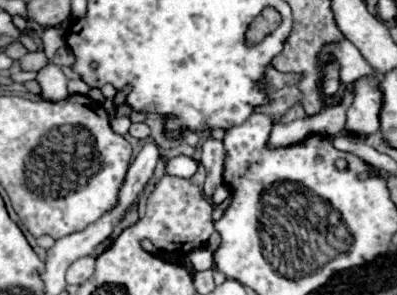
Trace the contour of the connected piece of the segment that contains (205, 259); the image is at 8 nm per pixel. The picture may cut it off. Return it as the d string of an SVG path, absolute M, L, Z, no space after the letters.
M195 248L187 252L187 258L191 260L195 270L209 270L213 266L213 254L209 248Z

